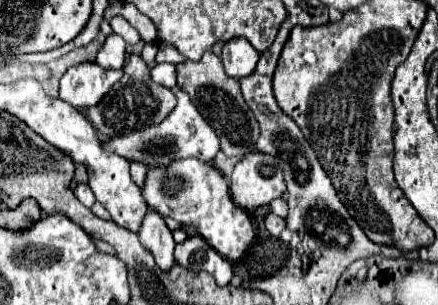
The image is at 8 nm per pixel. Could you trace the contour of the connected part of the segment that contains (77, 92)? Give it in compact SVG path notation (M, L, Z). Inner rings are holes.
M95 61L77 63L75 67L69 67L61 77L59 97L77 109L97 105L111 89L111 85L121 79L121 75L123 71L105 69Z

